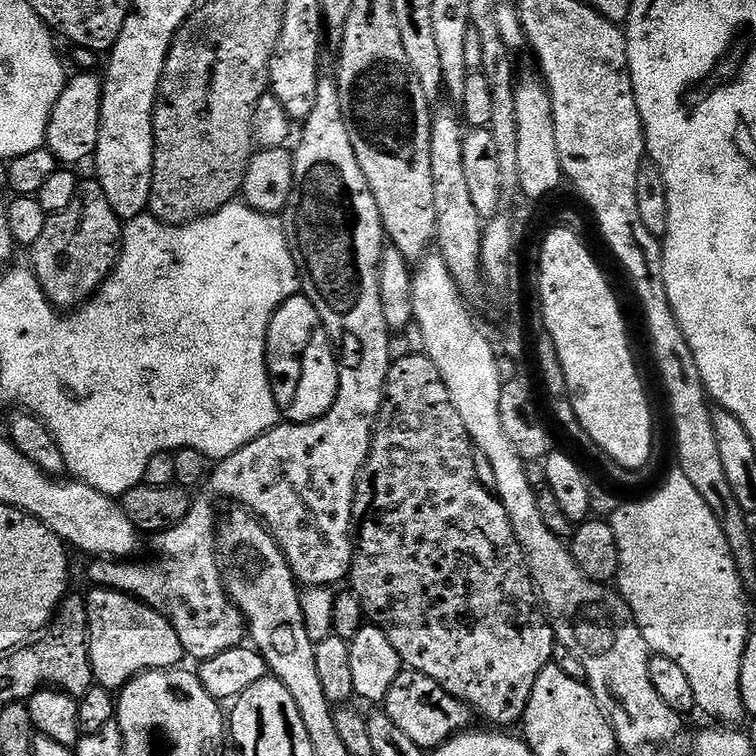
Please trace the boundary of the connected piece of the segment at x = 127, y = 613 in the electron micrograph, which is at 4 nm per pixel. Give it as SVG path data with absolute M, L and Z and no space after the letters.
M96 586L93 589L93 592L88 592L86 596L88 609L86 643L91 673L99 687L109 690L123 688L131 677L139 676L149 667L148 660L162 659L171 648L174 655L179 657L185 655L184 647L178 634L175 633L174 626L162 614L149 608L147 604L143 604L136 597L129 596L127 592L119 592L116 588Z

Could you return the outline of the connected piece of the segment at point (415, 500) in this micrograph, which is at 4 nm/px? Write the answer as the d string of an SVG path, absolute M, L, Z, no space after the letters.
M423 354L408 356L405 360L398 361L396 372L397 376L387 381L388 397L383 397L382 407L375 415L381 423L380 433L377 433L376 439L371 442L368 460L356 481L356 497L352 503L352 566L348 570L347 579L352 580L351 591L360 600L365 617L380 628L396 652L401 665L404 663L406 667L429 676L442 691L453 696L453 701L467 706L473 713L481 712L490 723L501 724L501 729L508 730L511 724L519 725L523 721L524 711L530 702L530 694L534 690L538 674L545 666L553 663L552 650L558 643L556 634L538 599L537 589L526 567L525 549L521 548L516 540L517 529L512 528L509 505L494 491L492 466L480 455L479 448L462 424L462 418L451 402L450 390L444 384L444 379Z

